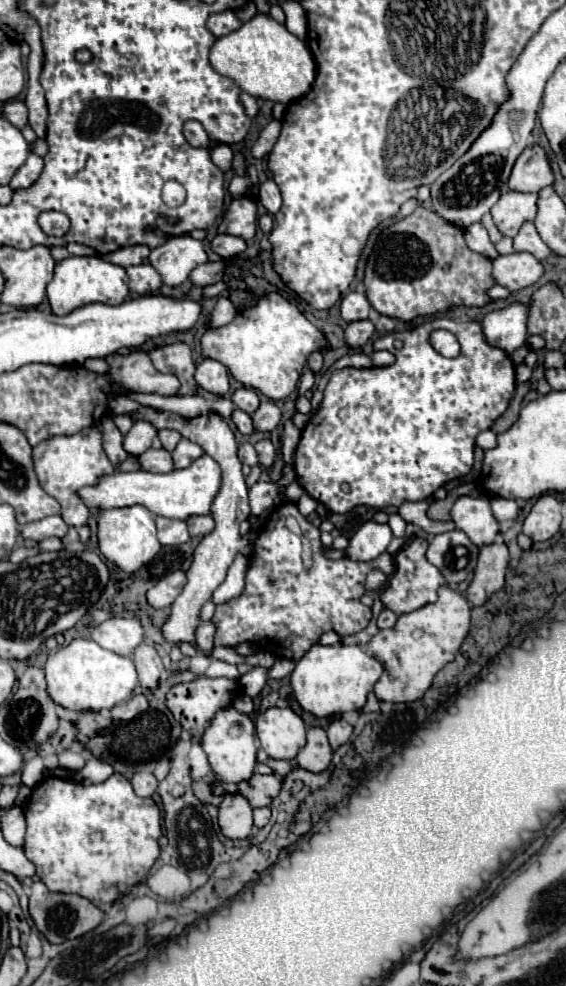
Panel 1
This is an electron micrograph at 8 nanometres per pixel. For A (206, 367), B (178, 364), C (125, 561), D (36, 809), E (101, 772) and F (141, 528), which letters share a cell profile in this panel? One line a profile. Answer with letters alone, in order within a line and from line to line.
A
B
C F
D
E

